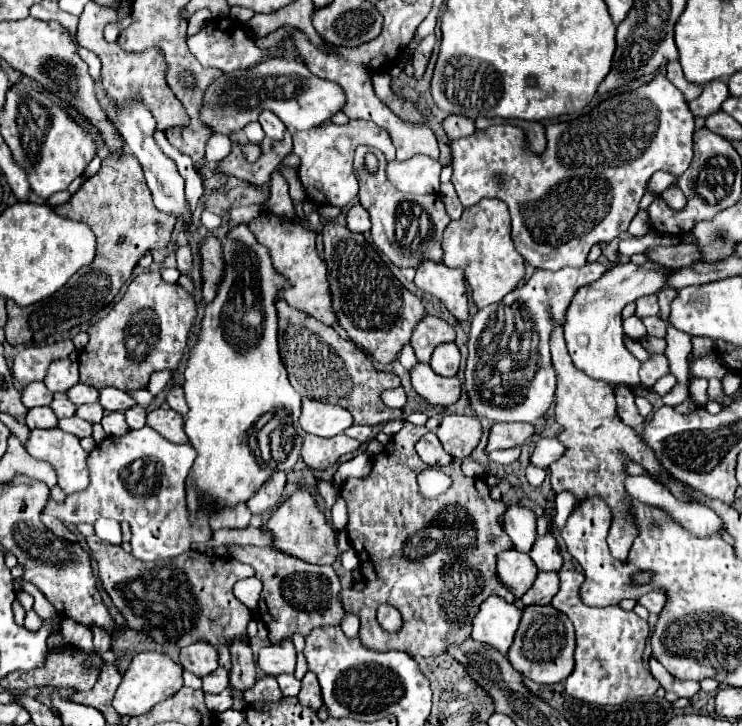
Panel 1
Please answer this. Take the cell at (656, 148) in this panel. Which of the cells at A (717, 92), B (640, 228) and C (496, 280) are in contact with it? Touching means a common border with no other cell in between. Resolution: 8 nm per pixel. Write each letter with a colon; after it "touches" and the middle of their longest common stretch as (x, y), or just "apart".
A: touches (689, 110)
B: touches (631, 220)
C: touches (510, 221)

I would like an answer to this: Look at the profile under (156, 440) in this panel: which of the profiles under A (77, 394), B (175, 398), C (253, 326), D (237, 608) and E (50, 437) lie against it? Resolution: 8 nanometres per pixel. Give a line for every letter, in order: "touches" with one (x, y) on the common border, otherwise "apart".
A: apart
B: apart
C: touches (185, 488)
D: touches (158, 559)
E: touches (88, 476)

